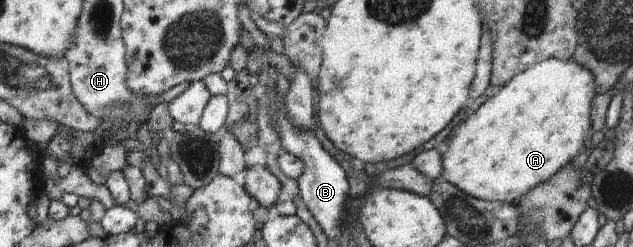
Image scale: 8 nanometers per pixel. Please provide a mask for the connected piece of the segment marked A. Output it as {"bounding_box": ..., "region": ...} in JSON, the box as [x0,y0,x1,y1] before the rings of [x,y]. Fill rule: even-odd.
{"bounding_box":[440,59,597,203],"region":[[[547,59],[539,64],[534,64],[531,68],[518,72],[506,85],[499,87],[499,92],[487,98],[469,118],[463,121],[459,128],[455,130],[455,134],[453,134],[450,140],[451,144],[447,144],[447,142],[444,143],[445,150],[440,150],[440,157],[442,160],[442,170],[445,172],[447,182],[450,182],[465,194],[475,197],[476,199],[511,203],[515,202],[515,200],[521,198],[523,195],[526,195],[534,186],[550,179],[559,169],[562,169],[563,166],[571,162],[571,158],[575,156],[579,147],[584,145],[585,136],[587,136],[587,132],[589,132],[589,128],[592,126],[590,111],[591,99],[593,95],[597,95],[594,84],[594,79],[589,70],[585,67],[581,67],[579,63],[573,60],[562,61],[559,59]]]}

